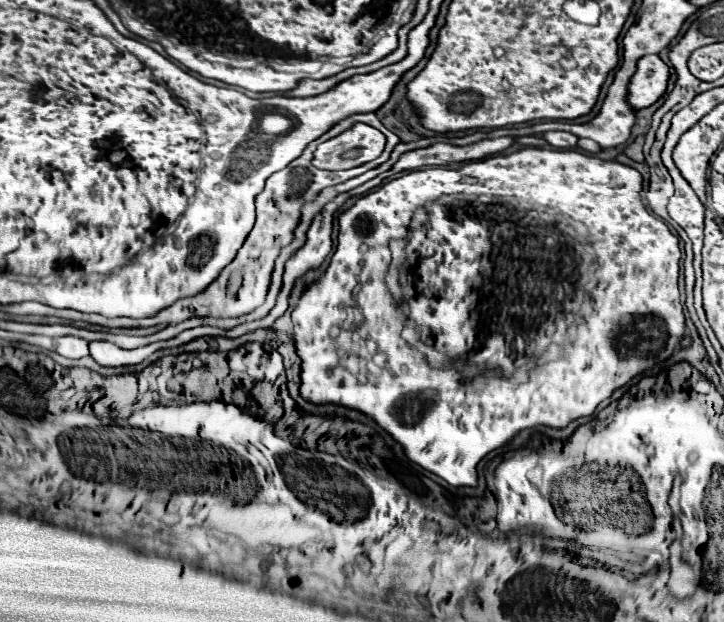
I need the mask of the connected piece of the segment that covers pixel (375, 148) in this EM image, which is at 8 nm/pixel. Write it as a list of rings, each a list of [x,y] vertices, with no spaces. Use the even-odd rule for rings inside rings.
[[[356,123],[348,131],[320,143],[314,151],[312,165],[326,171],[352,169],[376,159],[384,151],[384,145],[386,137],[378,129]]]

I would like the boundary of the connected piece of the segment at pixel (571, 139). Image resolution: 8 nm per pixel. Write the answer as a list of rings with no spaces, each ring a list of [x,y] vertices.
[[[548,131],[548,133],[538,135],[538,137],[546,139],[552,147],[558,147],[558,149],[574,149],[576,147],[576,141],[578,141],[576,135],[564,133],[564,131]]]

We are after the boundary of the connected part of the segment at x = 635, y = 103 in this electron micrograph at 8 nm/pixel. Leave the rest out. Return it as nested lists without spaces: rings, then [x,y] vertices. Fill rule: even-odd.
[[[646,55],[638,61],[638,69],[628,85],[628,101],[634,109],[644,109],[656,103],[670,79],[670,67],[658,55]]]

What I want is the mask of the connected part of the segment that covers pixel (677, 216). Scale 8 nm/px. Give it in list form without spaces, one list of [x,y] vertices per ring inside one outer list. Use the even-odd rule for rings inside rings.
[[[698,195],[694,197],[672,197],[668,203],[670,217],[688,233],[694,245],[694,271],[700,283],[700,249],[702,249],[702,229],[704,229],[704,205],[700,203]]]

